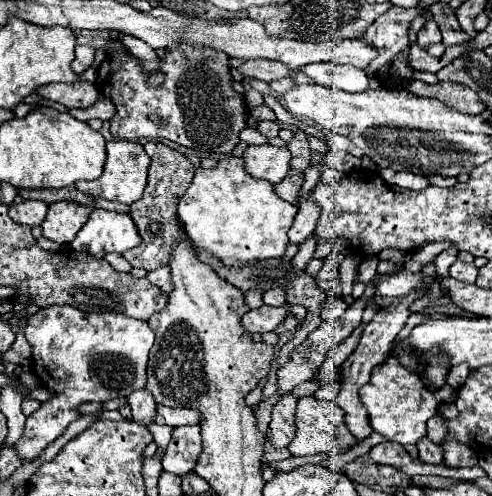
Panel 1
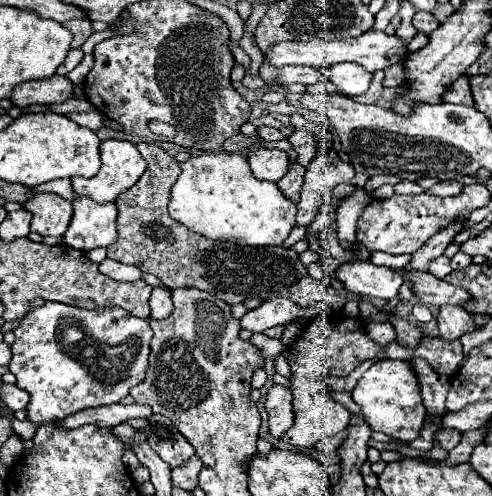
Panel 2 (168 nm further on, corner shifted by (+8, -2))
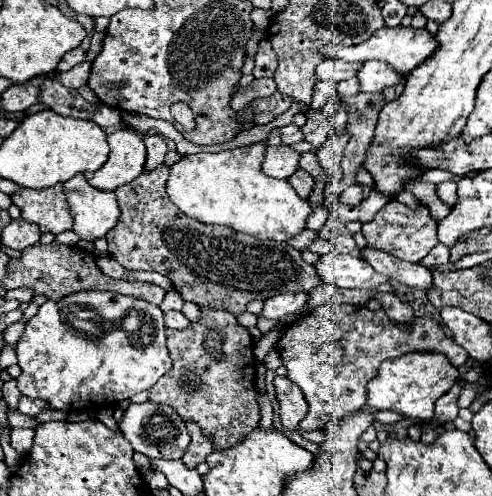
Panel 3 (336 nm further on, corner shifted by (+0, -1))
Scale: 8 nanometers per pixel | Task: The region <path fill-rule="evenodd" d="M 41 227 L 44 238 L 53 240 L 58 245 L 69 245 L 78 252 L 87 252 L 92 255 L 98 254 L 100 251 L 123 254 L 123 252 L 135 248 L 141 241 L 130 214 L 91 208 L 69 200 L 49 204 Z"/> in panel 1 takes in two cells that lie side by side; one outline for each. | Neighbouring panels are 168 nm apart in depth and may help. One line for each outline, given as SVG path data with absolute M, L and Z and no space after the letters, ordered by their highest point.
M69 200L49 204L46 218L41 224L44 238L58 245L69 245L88 221L91 212L91 207Z
M92 207L88 221L80 228L76 237L72 239L72 243L69 243L69 247L78 252L87 252L92 255L98 254L100 251L123 254L123 252L135 248L140 244L140 241L138 229L134 225L130 214Z

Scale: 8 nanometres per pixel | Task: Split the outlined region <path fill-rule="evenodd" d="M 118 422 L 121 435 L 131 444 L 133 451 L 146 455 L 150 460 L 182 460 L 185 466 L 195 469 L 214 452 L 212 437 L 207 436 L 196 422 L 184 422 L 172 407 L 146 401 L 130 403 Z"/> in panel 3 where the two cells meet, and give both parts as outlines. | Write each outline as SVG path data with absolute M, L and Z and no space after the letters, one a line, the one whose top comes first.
M150 400L138 404L130 403L123 415L118 422L118 427L121 435L133 447L133 451L146 455L150 460L181 460L184 456L191 438L185 422L172 407Z
M185 422L185 425L191 440L181 460L185 466L195 469L214 452L214 442L212 437L207 436L201 427L197 426L196 422Z

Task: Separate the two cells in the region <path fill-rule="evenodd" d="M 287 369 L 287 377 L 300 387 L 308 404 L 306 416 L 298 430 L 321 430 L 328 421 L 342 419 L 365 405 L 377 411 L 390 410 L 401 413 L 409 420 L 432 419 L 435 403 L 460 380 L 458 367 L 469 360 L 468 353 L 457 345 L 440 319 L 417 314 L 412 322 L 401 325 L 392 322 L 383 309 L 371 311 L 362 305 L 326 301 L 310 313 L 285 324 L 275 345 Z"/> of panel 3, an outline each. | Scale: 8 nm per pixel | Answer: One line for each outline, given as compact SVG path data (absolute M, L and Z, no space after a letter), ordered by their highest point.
M326 301L310 313L285 324L275 345L287 369L287 377L300 387L308 404L306 416L298 430L321 430L328 421L342 419L367 403L367 385L372 381L382 361L402 357L416 351L442 353L454 367L469 360L468 353L457 345L440 319L417 314L412 322L401 325L392 322L383 309L371 311L362 305Z
M406 353L402 357L382 361L376 377L368 382L365 405L377 411L390 410L401 413L409 420L429 420L433 418L438 398L445 395L460 378L458 368L454 367L442 353Z

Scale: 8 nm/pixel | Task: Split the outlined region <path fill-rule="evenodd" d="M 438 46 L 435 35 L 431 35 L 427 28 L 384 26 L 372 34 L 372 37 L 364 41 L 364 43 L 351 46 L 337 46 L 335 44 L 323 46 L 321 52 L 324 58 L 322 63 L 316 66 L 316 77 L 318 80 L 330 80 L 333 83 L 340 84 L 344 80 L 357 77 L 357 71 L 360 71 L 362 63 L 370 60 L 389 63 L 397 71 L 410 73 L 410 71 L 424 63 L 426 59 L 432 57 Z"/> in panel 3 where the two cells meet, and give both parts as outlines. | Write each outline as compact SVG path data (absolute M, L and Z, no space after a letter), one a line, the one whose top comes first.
M384 26L372 34L372 37L364 41L364 43L351 46L328 44L321 48L321 52L325 58L337 58L348 62L363 63L365 61L378 60L389 63L397 71L410 73L410 71L424 63L426 59L432 57L438 46L439 44L435 35L431 35L431 32L427 31L427 28L416 29L412 26Z
M323 58L322 63L316 66L316 77L318 80L330 80L338 83L357 77L357 71L360 71L361 62L348 62L337 58Z

